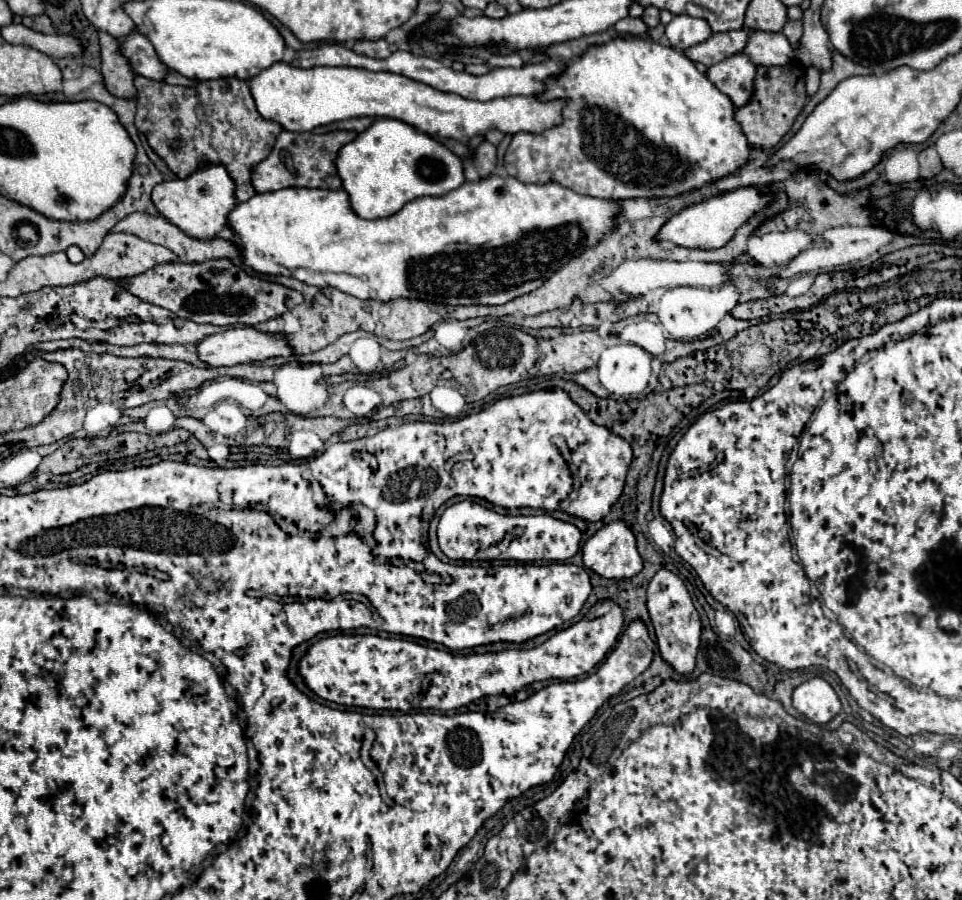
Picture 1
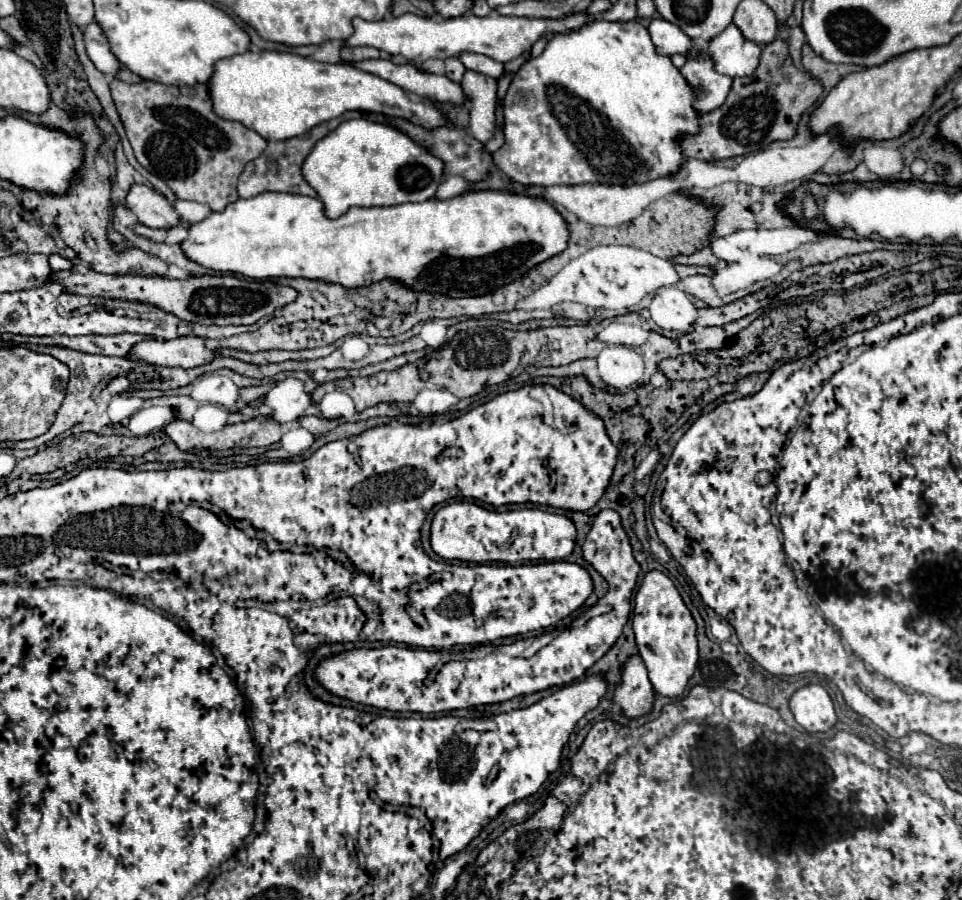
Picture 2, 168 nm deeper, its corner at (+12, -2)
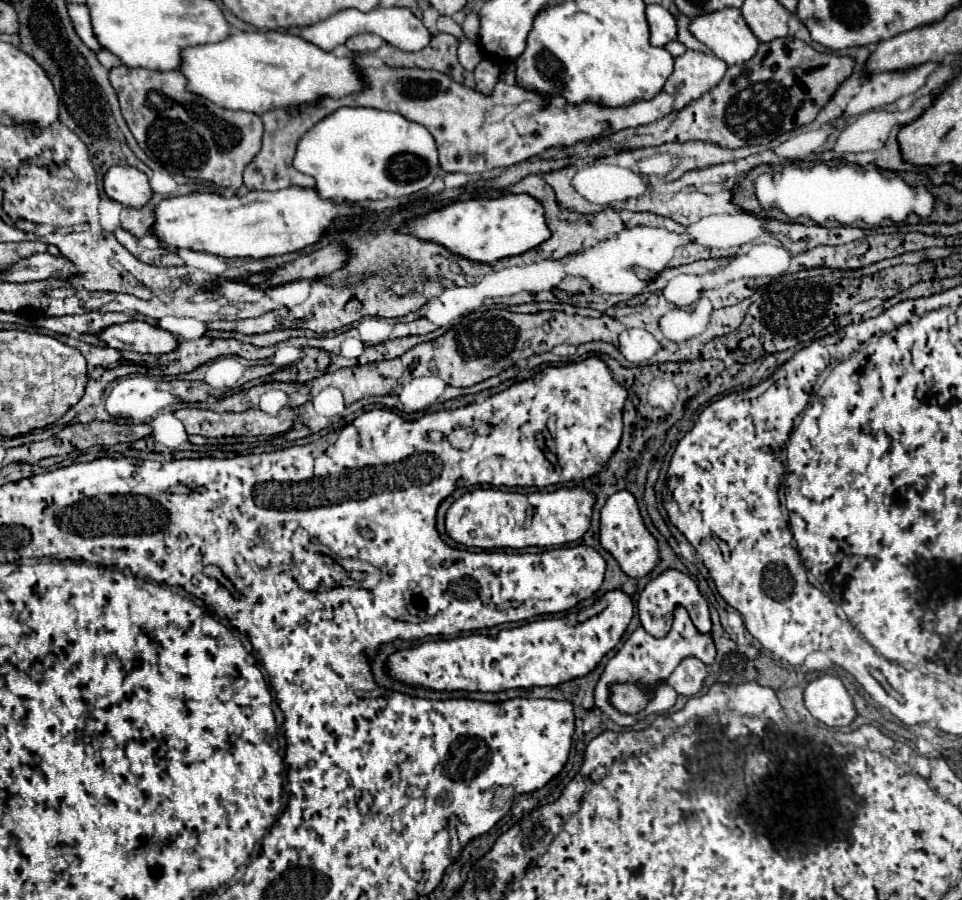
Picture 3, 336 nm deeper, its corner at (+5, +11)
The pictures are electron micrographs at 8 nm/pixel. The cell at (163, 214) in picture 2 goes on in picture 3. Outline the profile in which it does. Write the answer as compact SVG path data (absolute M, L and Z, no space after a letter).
M111 166L105 174L105 194L123 206L143 208L151 200L153 190L141 170L133 166Z

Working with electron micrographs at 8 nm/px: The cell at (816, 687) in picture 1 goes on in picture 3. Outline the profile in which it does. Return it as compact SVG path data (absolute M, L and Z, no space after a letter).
M821 676L809 682L803 696L811 716L829 728L847 726L857 716L851 696L835 676Z

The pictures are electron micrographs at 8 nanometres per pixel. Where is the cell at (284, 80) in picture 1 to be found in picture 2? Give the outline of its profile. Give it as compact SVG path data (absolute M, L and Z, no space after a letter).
M246 51L240 55L232 55L228 59L216 61L216 67L212 71L212 79L208 79L208 93L212 95L212 107L216 115L222 119L232 119L238 123L244 123L244 127L260 133L264 139L290 139L304 135L312 127L316 127L322 121L334 119L342 115L344 111L374 111L384 113L390 117L402 117L422 127L440 127L446 123L442 113L428 103L414 103L398 85L356 69L354 65L342 63L342 65L330 65L312 61L302 55L294 53L282 53L282 51Z

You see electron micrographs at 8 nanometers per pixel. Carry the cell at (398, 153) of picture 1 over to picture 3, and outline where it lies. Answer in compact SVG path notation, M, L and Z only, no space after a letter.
M339 108L335 114L329 114L317 122L301 140L293 158L293 166L315 178L315 188L321 198L327 200L347 200L347 202L365 202L381 200L387 196L405 196L415 194L437 178L439 172L439 152L435 138L427 128L417 122L409 122L401 114L383 112L375 108Z

